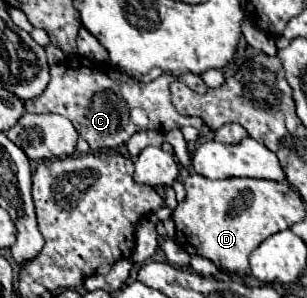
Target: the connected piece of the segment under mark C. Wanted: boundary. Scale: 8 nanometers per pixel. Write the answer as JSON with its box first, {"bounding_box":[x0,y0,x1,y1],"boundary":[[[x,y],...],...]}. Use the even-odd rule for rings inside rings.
{"bounding_box":[25,57,203,149],"boundary":[[[69,57],[63,63],[51,65],[49,73],[51,81],[47,89],[41,95],[25,101],[25,109],[37,115],[59,113],[67,117],[75,125],[79,135],[91,145],[91,149],[119,147],[141,129],[155,129],[167,133],[185,125],[195,125],[195,129],[203,127],[201,119],[183,117],[177,113],[169,91],[169,85],[175,81],[175,77],[161,75],[151,83],[141,83],[127,77],[115,67],[109,67],[105,63],[93,63],[85,57]],[[135,111],[139,111],[141,115],[137,115]]]}

